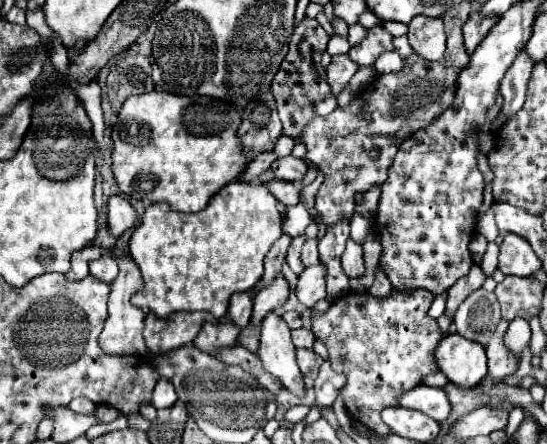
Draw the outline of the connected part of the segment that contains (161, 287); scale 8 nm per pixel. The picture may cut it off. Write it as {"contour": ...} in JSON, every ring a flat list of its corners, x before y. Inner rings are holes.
{"contour":[[244,181,230,183,222,193,212,197,206,209,190,215,176,213,166,203,154,203,144,211,144,217,130,239,130,253,146,281,146,287,132,297,132,303,158,317,166,317,174,311,208,311,220,319,228,311,232,293,248,291,260,281,264,273,264,257,280,235,282,207,274,195,270,195,266,185,252,185]]}

